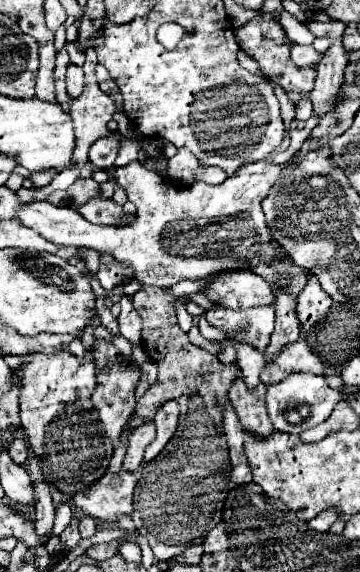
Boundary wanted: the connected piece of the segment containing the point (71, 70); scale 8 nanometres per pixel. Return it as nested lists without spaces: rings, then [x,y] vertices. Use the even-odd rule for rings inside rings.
[[[70,64],[66,68],[66,86],[68,86],[68,94],[70,96],[78,96],[84,88],[84,72],[80,66]]]

